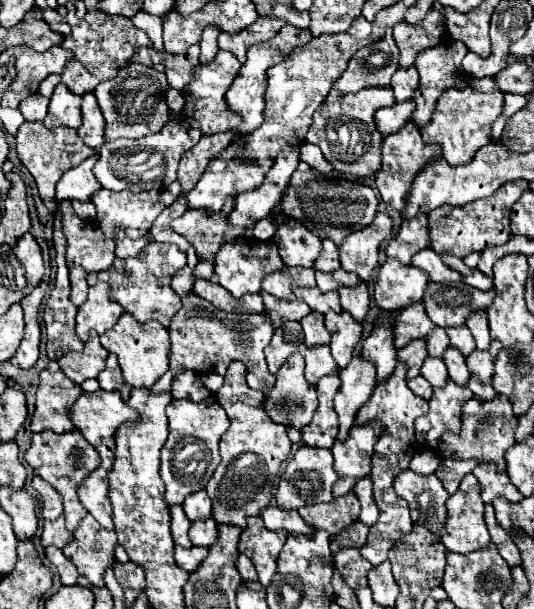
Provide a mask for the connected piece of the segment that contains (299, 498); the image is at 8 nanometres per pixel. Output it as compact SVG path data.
M301 445L281 475L281 481L279 481L279 487L275 493L277 507L289 511L289 509L299 509L303 505L309 505L309 503L327 503L333 499L331 487L335 485L335 481L337 481L337 473L333 469L331 451L317 449L317 447L311 449L311 447Z

